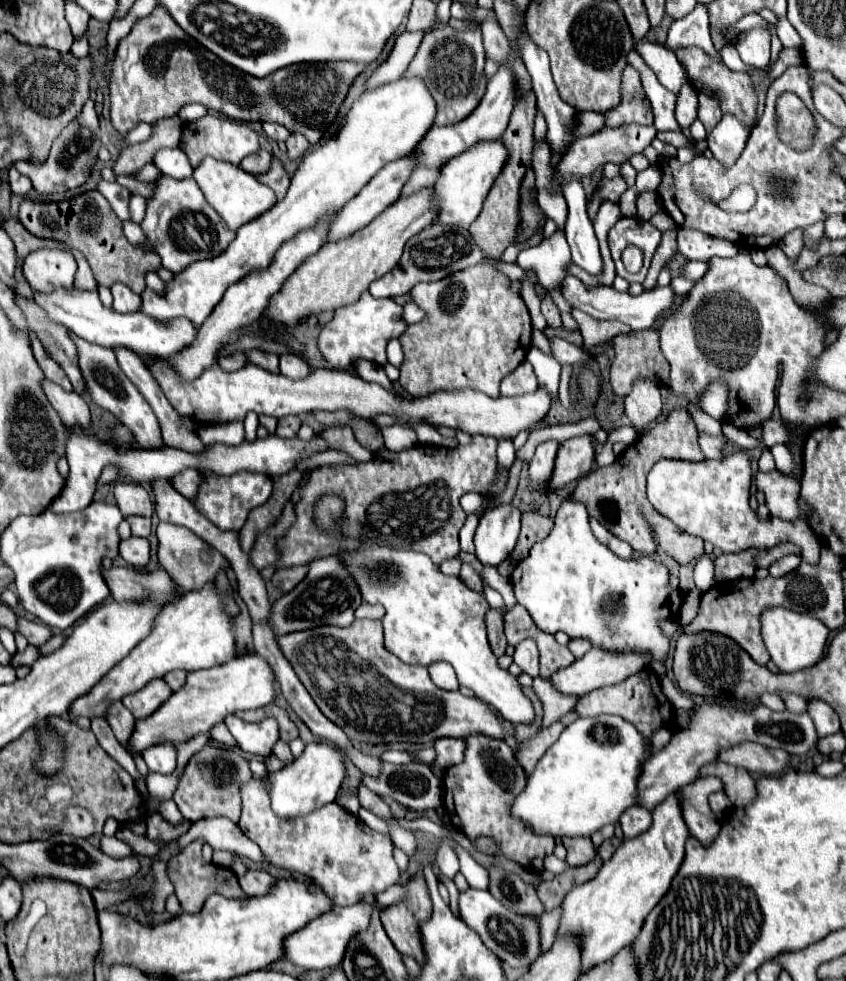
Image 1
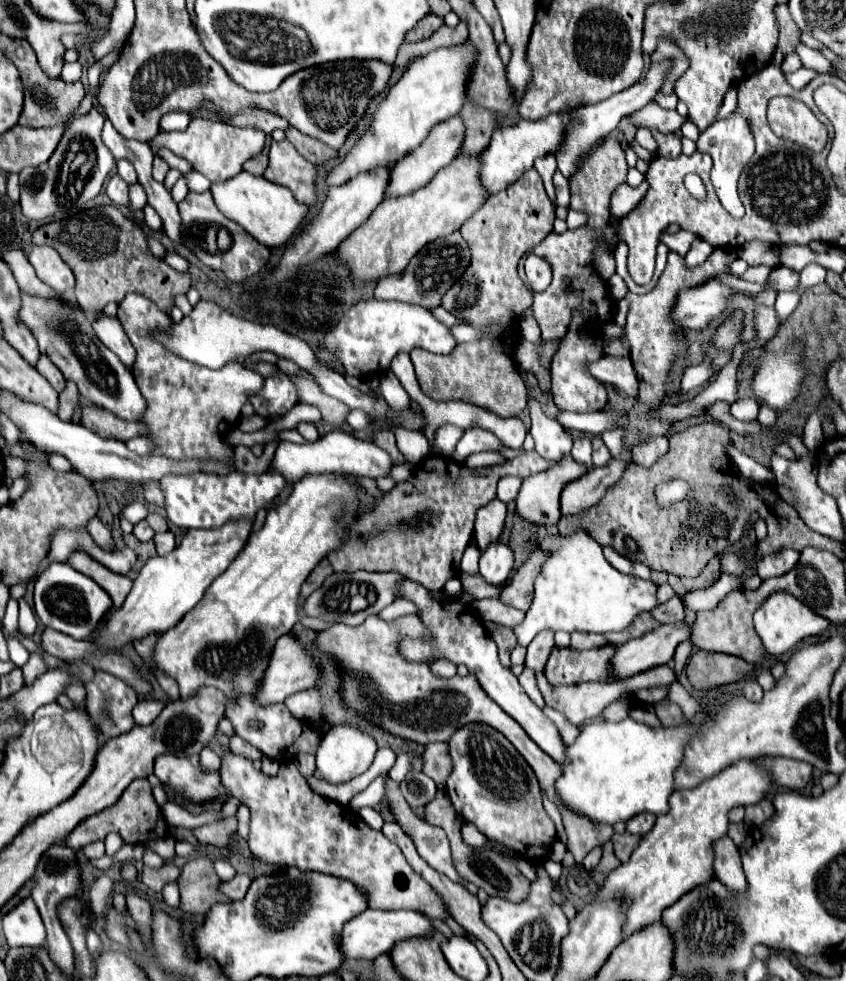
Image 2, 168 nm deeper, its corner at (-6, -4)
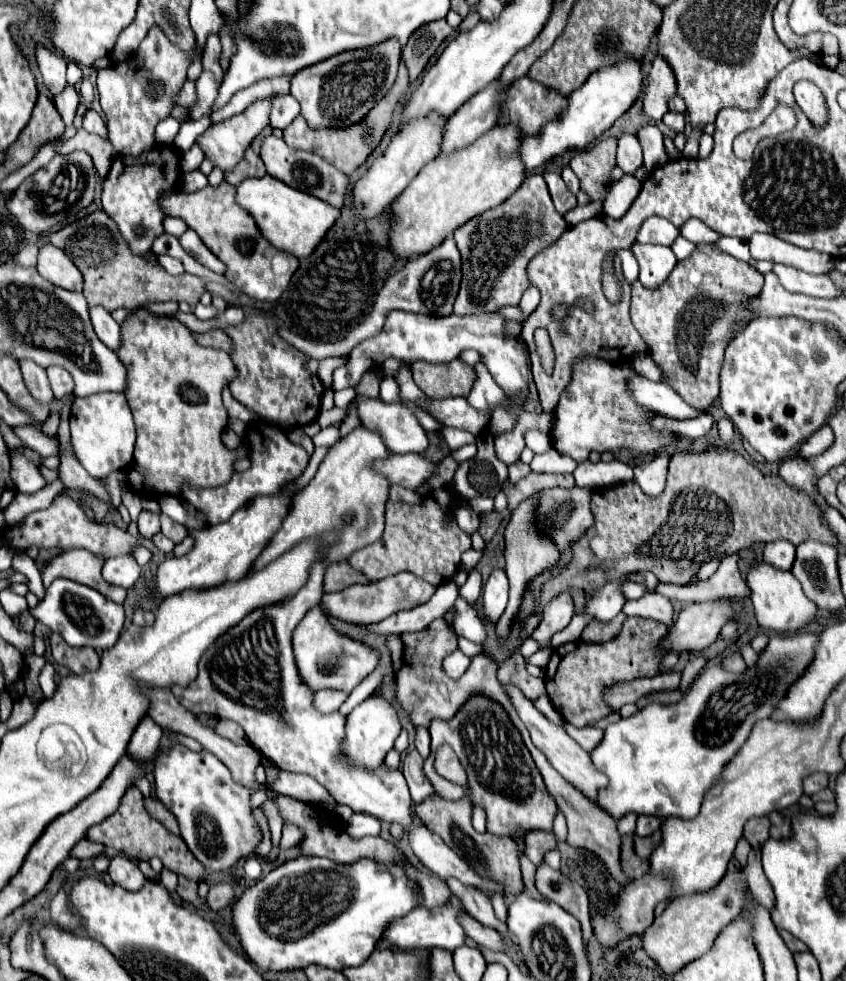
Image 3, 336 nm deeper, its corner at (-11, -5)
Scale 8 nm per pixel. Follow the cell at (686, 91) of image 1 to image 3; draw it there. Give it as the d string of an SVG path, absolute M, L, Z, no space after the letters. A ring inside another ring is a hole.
M667 112L663 116L663 124L673 130L673 132L683 132L685 128L685 114L679 114L679 112Z

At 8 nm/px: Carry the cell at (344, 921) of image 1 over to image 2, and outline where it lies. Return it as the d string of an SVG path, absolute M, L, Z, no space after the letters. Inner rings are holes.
M366 909L360 915L352 917L344 923L340 933L340 949L346 959L376 959L382 953L388 953L394 943L410 937L426 937L432 933L432 925L416 911L380 911L380 909Z

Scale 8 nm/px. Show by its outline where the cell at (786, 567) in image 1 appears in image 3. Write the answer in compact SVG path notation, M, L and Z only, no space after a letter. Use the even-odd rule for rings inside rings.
M787 540L769 542L769 544L765 544L763 558L765 558L765 562L769 560L769 564L775 564L777 568L791 570L791 566L795 562L795 546Z

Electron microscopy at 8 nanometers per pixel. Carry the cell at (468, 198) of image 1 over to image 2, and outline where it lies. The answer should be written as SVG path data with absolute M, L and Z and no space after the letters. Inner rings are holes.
M564 109L560 113L552 113L542 121L524 121L518 119L512 125L506 127L498 127L492 135L492 141L488 145L488 149L484 149L478 155L480 161L480 183L482 187L492 195L502 191L504 187L508 187L510 183L514 183L524 171L528 171L534 163L534 159L546 155L546 153L554 153L560 145L562 133L564 133L564 125L568 123L568 113L570 109Z

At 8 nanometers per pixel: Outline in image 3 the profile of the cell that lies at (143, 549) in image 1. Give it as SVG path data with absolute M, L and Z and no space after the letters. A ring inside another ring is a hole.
M117 556L105 560L103 578L115 586L131 588L139 576L141 576L141 568L133 556Z

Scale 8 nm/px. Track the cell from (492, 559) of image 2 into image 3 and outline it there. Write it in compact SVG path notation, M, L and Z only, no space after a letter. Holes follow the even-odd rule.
M493 570L487 584L483 586L483 618L491 624L497 624L507 606L509 582L503 570Z

